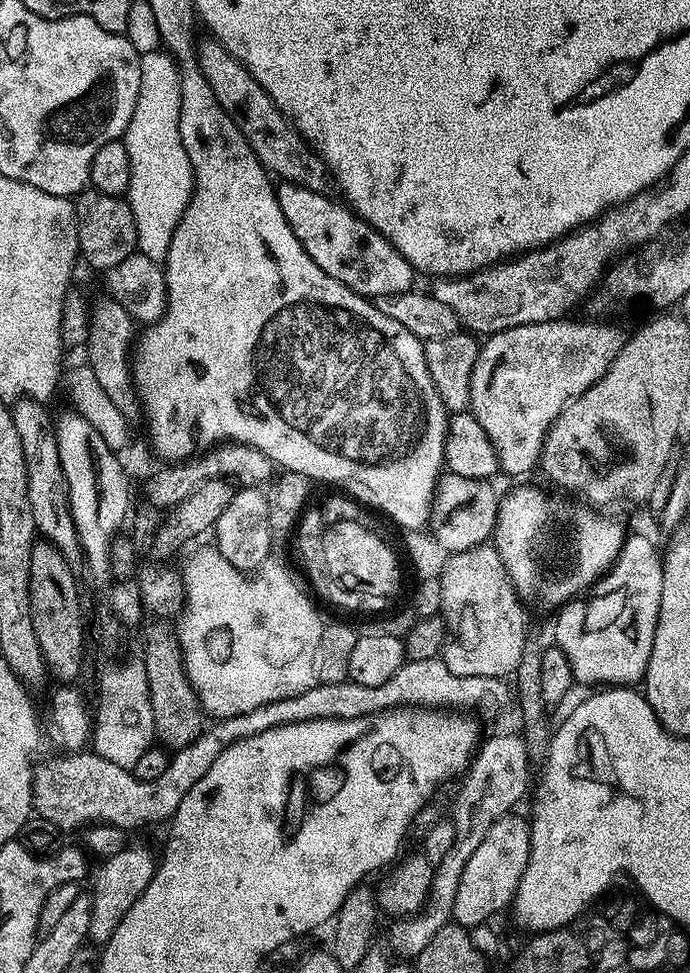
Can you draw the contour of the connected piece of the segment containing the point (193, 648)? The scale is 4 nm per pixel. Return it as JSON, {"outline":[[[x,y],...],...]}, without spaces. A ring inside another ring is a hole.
{"outline":[[[214,546],[208,548],[200,548],[182,567],[182,575],[184,578],[184,607],[179,613],[178,621],[175,625],[176,639],[180,644],[180,653],[184,656],[184,669],[188,675],[188,681],[192,683],[192,688],[196,691],[196,696],[200,699],[200,707],[204,709],[209,717],[216,716],[217,721],[229,720],[235,716],[241,716],[247,712],[252,712],[258,706],[262,706],[266,702],[274,702],[282,698],[290,698],[297,696],[298,693],[311,688],[317,683],[314,674],[314,654],[316,647],[320,641],[320,635],[325,626],[325,621],[320,620],[320,616],[316,613],[316,608],[312,605],[312,600],[292,581],[292,576],[280,564],[272,564],[273,562],[265,562],[251,574],[245,574],[226,562],[226,558],[222,558],[222,554]]]}

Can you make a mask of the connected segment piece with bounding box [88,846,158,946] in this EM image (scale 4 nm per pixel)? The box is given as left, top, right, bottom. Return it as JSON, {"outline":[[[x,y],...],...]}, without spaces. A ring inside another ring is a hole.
{"outline":[[[127,846],[118,854],[107,857],[101,868],[96,872],[96,881],[92,884],[90,899],[92,901],[92,913],[90,914],[90,926],[88,935],[91,943],[96,946],[107,944],[108,940],[118,930],[118,922],[126,918],[126,910],[138,902],[138,898],[150,886],[150,882],[156,873],[157,857],[151,856],[144,848]]]}

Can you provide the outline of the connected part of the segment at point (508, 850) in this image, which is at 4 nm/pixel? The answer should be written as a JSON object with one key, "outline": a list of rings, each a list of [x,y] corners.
{"outline":[[[512,812],[512,820],[503,820],[503,818],[498,818],[498,820],[500,824],[494,822],[496,828],[490,826],[492,836],[486,836],[488,844],[484,844],[484,848],[478,848],[480,852],[474,850],[474,854],[470,856],[472,864],[466,864],[465,868],[468,872],[462,872],[464,884],[458,884],[458,894],[455,895],[454,910],[452,911],[453,921],[467,928],[487,923],[490,916],[511,905],[515,899],[518,882],[525,872],[525,864],[529,860],[529,830],[531,825],[527,817],[525,815],[523,817],[521,813]]]}

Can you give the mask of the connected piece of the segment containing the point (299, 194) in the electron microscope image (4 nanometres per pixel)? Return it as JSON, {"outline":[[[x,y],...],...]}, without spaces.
{"outline":[[[287,182],[279,185],[276,197],[282,206],[282,214],[286,214],[286,222],[290,222],[290,230],[294,230],[294,234],[298,238],[298,242],[302,242],[306,254],[310,254],[310,258],[314,258],[314,262],[318,262],[320,269],[326,274],[330,274],[330,278],[342,282],[358,295],[369,298],[398,294],[409,291],[413,287],[414,269],[406,262],[406,258],[402,258],[402,254],[398,250],[394,250],[394,246],[387,238],[374,231],[351,208],[343,203],[335,204],[330,198],[331,195],[311,192]]]}

